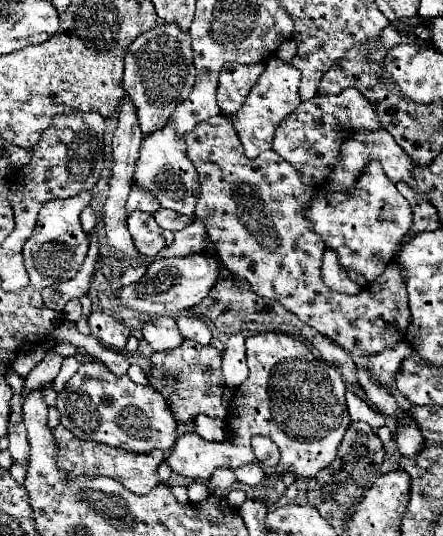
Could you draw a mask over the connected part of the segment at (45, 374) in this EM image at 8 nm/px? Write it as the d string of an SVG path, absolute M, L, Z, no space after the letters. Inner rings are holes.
M69 342L57 344L55 350L49 352L49 354L29 372L29 376L25 378L25 386L23 386L21 396L25 398L25 396L29 396L33 390L45 386L49 380L55 380L57 374L59 374L59 368L61 368L61 360L63 360L65 356L75 354L75 350L77 350L77 348L75 348L73 344L69 344Z

